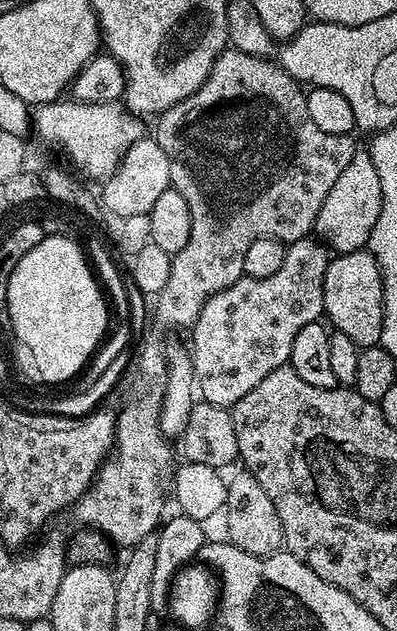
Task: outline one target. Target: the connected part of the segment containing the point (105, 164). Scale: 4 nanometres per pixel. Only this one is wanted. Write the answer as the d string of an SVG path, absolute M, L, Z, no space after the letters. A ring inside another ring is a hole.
M63 98L53 104L41 104L34 109L33 124L51 144L60 144L67 156L93 179L102 181L111 176L123 155L144 135L140 117L131 115L118 103L85 104Z

